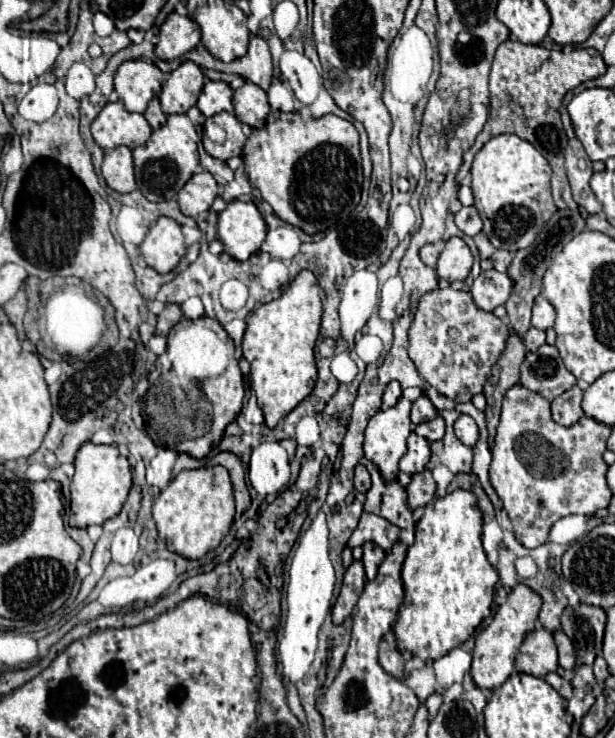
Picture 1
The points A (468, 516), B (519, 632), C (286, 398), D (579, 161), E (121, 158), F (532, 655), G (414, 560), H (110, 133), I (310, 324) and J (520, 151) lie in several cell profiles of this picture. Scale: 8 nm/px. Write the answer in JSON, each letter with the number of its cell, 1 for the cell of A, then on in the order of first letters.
{"A":1,"B":2,"C":3,"D":4,"E":5,"F":6,"G":1,"H":7,"I":3,"J":8}

